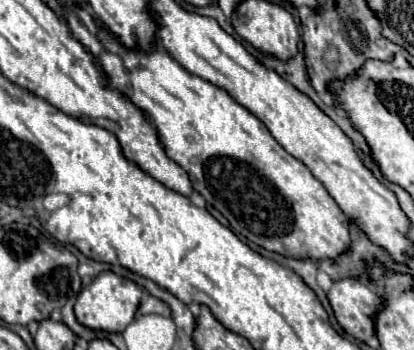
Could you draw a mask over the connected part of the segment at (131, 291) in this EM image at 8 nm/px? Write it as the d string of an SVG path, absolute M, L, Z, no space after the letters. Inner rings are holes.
M104 271L90 285L86 285L80 291L78 301L74 305L74 313L76 313L78 323L92 331L122 333L136 317L138 307L140 307L140 297L142 297L142 289L134 281L122 279L120 275L116 275L112 271Z

